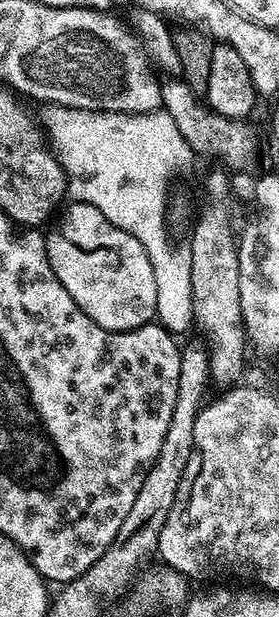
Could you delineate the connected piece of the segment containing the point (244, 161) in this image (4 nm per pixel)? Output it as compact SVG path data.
M174 79L165 81L161 86L161 103L164 112L175 119L175 127L179 127L179 135L188 143L194 154L214 157L226 170L249 169L257 161L257 137L253 129L244 120L235 117L224 117L210 109L198 94L191 91L186 81Z

